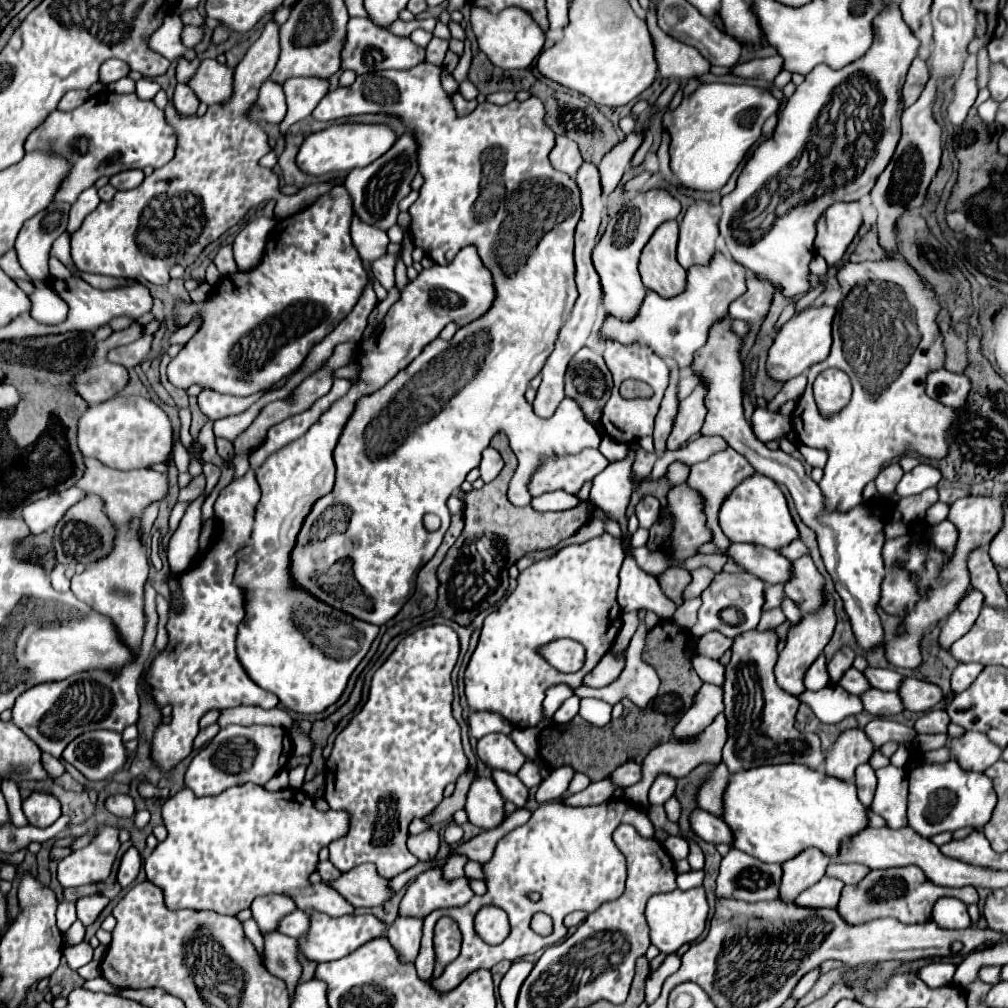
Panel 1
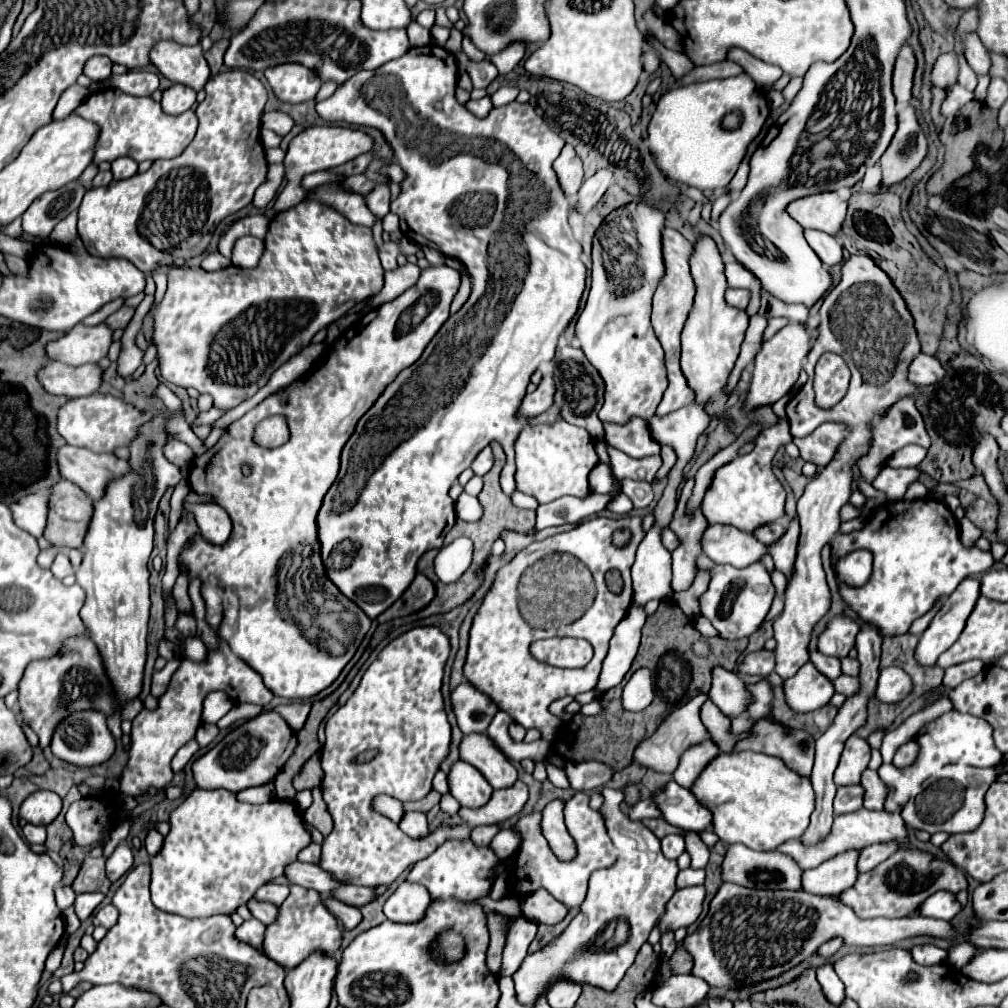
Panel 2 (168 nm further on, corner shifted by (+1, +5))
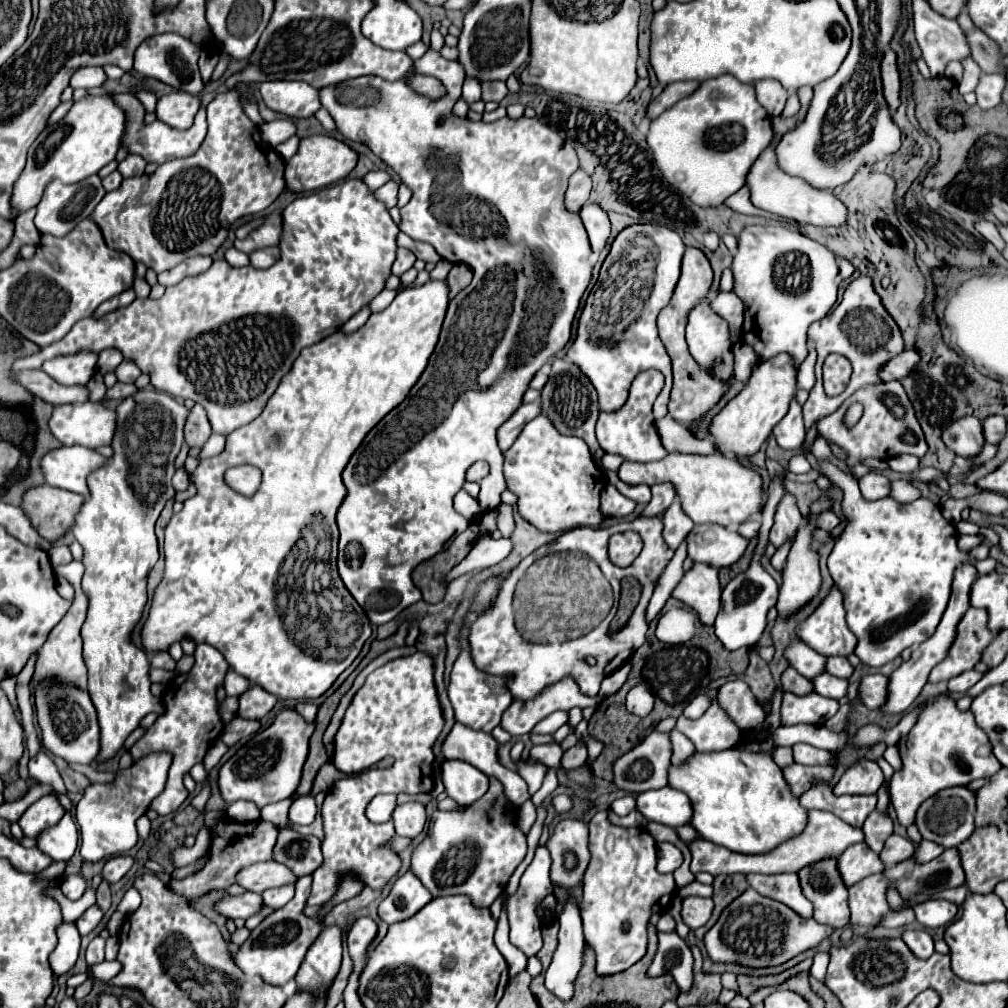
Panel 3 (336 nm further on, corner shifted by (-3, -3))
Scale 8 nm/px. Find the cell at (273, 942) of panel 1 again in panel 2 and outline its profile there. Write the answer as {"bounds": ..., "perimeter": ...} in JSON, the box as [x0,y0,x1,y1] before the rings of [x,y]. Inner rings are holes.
{"bounds":[237,919,265,949],"perimeter":[[[249,919],[237,929],[237,937],[255,949],[263,949],[263,933],[265,925],[259,919]]]}

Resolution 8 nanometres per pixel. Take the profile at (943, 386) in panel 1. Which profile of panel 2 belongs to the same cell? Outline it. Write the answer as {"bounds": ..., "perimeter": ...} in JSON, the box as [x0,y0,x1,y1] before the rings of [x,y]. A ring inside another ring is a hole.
{"bounds":[909,355,945,385],"perimeter":[[[917,355],[917,359],[913,359],[913,363],[909,365],[909,379],[917,385],[937,385],[945,379],[945,369],[939,363],[937,357],[929,357],[929,355]]]}

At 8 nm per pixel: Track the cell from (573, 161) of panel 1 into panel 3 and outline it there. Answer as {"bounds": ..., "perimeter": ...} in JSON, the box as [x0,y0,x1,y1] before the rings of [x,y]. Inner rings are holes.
{"bounds":[565,169,591,215],"perimeter":[[[579,169],[577,173],[573,173],[571,181],[569,181],[569,187],[567,187],[567,193],[565,193],[565,207],[579,215],[581,207],[587,203],[589,199],[589,191],[591,191],[591,177]]]}

